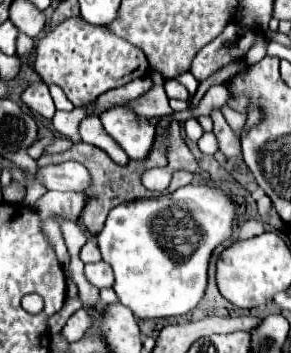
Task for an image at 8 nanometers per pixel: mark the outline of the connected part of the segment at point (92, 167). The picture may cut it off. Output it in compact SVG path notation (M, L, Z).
M156 140L154 148L152 148L152 152L148 154L146 160L142 160L142 162L130 160L128 166L118 166L104 150L100 150L100 148L92 146L92 144L84 144L84 142L74 144L70 150L60 152L60 154L44 154L44 156L38 158L36 162L38 162L38 166L48 166L48 164L60 164L60 162L64 162L64 160L76 160L76 162L84 164L84 166L88 168L90 176L92 176L92 182L90 182L88 190L84 190L84 194L86 194L86 204L84 204L84 210L82 210L82 214L80 214L80 220L86 224L86 228L90 230L92 236L98 236L98 234L100 234L100 230L104 228L104 220L106 220L108 212L110 212L114 206L118 206L118 204L122 204L122 202L132 202L132 200L140 200L140 198L154 198L154 196L158 196L156 192L150 192L148 188L144 188L144 184L142 184L142 174L144 174L146 170L150 170L150 168L164 168L164 166L168 166L166 154L164 154L162 146L158 144L158 140Z

